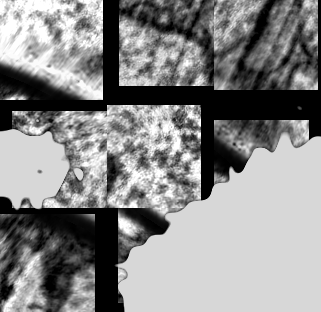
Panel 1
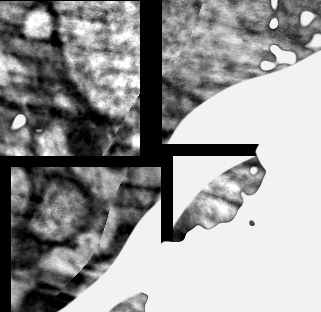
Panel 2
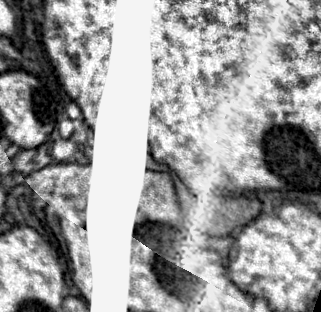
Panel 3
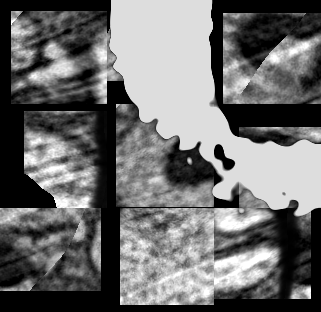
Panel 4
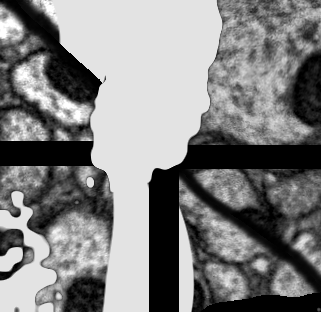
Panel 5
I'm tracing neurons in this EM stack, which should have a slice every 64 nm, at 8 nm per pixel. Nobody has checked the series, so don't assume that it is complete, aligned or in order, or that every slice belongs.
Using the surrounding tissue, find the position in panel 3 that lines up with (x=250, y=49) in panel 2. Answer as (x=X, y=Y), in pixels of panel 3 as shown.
(x=194, y=104)

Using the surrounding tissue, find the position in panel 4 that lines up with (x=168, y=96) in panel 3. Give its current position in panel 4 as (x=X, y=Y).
(x=157, y=292)

